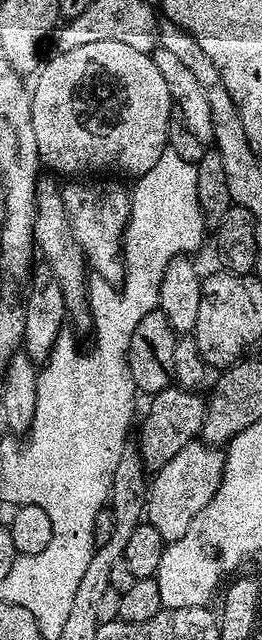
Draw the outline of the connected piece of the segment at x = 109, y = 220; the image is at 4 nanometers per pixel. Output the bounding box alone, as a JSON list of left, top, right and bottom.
[62,178,132,286]

